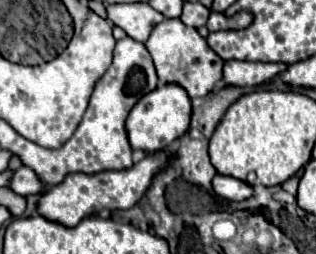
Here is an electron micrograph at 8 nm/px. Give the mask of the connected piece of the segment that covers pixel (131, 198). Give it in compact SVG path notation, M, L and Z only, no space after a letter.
M150 154L142 162L134 164L128 170L120 172L100 172L100 174L68 174L66 180L60 186L54 186L52 190L42 192L38 202L38 214L42 214L48 220L60 222L68 228L76 226L82 218L94 216L100 210L126 210L132 208L146 188L150 186L150 180L156 172L160 172L166 166L168 158L166 154Z

